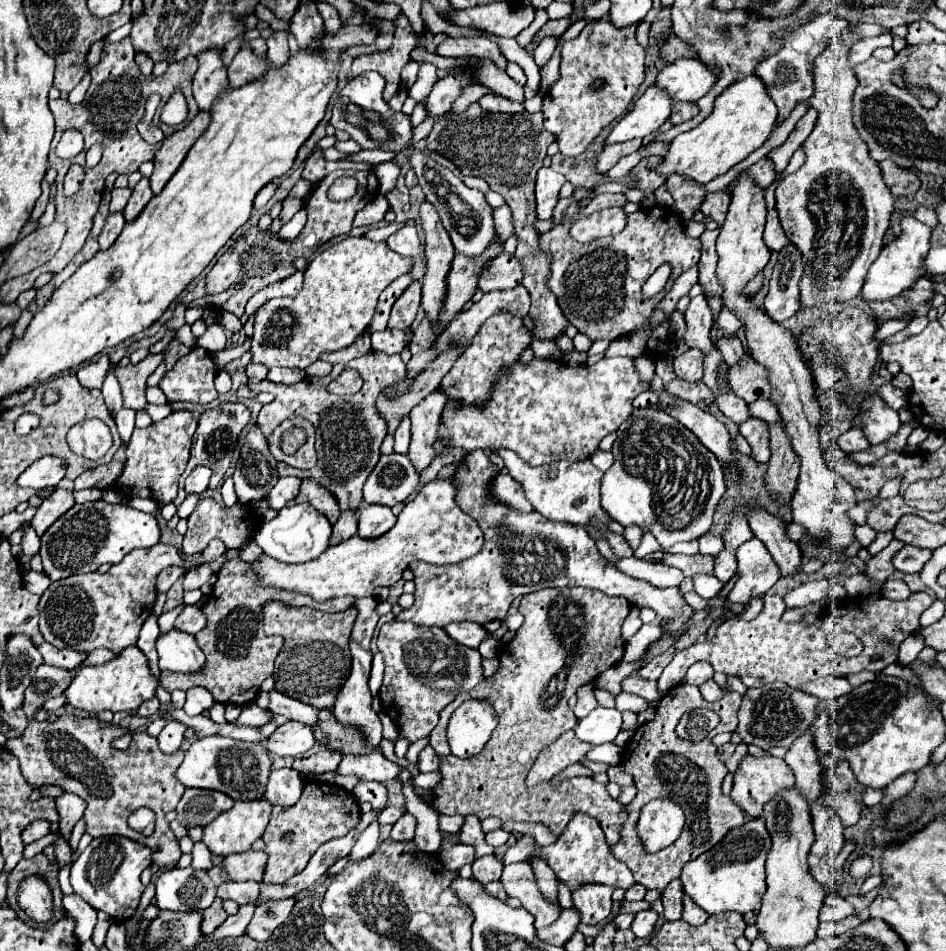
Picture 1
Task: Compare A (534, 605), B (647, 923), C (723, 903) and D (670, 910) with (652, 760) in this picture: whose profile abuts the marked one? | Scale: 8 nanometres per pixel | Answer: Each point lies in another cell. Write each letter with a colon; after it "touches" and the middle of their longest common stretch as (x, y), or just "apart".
A: touches (622, 826)
B: apart
C: touches (710, 847)
D: touches (669, 882)

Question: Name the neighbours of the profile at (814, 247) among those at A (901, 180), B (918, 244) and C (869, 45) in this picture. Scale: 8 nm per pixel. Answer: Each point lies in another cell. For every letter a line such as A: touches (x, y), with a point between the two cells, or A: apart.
A: touches (884, 181)
B: touches (868, 269)
C: touches (848, 59)

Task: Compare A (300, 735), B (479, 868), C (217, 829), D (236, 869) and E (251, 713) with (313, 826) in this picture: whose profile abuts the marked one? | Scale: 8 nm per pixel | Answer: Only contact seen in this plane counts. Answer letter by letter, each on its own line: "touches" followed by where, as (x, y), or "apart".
A: apart
B: apart
C: touches (268, 823)
D: touches (265, 864)
E: apart

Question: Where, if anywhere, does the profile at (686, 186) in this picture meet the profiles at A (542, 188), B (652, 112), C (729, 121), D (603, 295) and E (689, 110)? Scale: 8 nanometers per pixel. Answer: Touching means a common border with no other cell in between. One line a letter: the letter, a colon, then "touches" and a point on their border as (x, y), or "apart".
A: apart
B: apart
C: touches (674, 173)
D: touches (678, 214)
E: apart

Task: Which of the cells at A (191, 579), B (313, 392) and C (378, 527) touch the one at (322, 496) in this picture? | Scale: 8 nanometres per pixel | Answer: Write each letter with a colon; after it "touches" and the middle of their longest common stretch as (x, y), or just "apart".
A: apart
B: touches (327, 489)
C: apart

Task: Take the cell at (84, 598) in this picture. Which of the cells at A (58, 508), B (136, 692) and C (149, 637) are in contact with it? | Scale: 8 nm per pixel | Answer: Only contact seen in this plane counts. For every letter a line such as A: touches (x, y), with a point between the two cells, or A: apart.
A: apart
B: touches (125, 647)
C: touches (141, 628)

